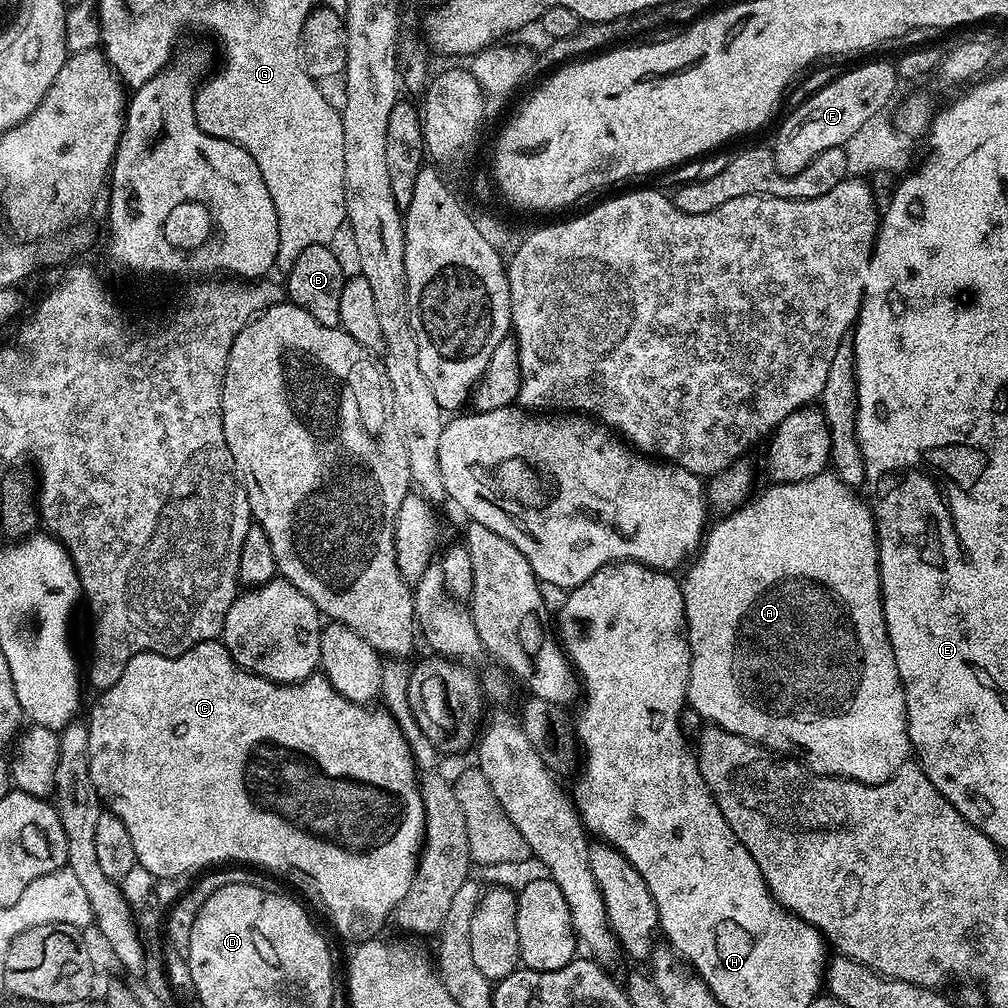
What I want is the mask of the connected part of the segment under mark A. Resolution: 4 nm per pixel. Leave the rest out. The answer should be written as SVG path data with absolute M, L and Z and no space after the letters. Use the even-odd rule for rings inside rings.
M825 470L802 482L772 484L760 497L757 495L751 502L745 503L744 507L721 515L720 521L713 528L711 525L707 529L694 559L687 565L688 577L683 577L682 580L684 613L690 642L690 678L686 704L709 725L724 728L750 744L767 748L769 752L787 754L817 776L834 776L857 780L863 784L881 784L889 780L903 764L909 763L913 750L908 737L906 698L904 689L900 687L898 662L894 662L894 650L890 646L886 630L884 603L880 593L876 523L871 507L856 495L853 489L846 486L846 482L838 479L835 472Z

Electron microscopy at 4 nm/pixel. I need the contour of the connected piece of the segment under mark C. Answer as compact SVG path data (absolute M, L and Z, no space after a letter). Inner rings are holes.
M219 639L207 640L201 644L195 644L190 650L186 650L181 656L163 656L157 652L139 652L130 662L126 662L126 670L122 670L122 678L114 682L114 686L103 689L99 693L96 705L92 708L92 713L86 716L88 725L88 737L90 738L90 778L94 782L94 790L100 796L101 805L107 811L112 812L125 823L127 833L134 844L134 854L136 863L145 867L155 878L170 878L171 876L188 876L196 872L199 868L208 868L211 864L224 864L227 860L237 860L240 864L257 864L260 868L269 868L272 872L297 872L304 880L312 883L314 891L320 895L322 903L328 907L328 916L332 919L332 924L336 927L336 932L340 936L345 936L348 940L363 942L381 935L384 923L393 919L397 906L406 898L406 890L410 890L412 876L416 873L416 862L420 859L420 850L424 847L424 803L420 793L420 781L416 764L412 761L412 748L408 745L408 740L404 737L402 729L396 725L396 720L388 712L383 712L377 706L365 706L355 704L353 700L348 700L324 677L323 674L313 674L305 680L295 682L277 682L267 680L261 676L256 676L246 669L240 668L230 653L226 651L223 643Z

